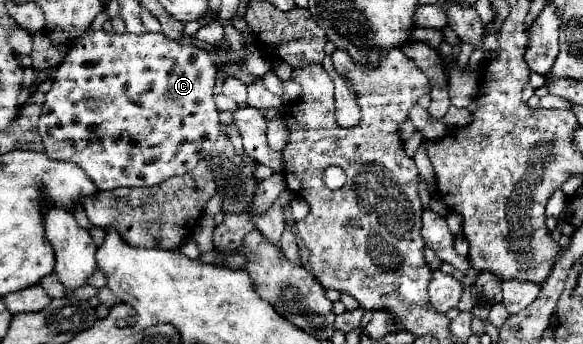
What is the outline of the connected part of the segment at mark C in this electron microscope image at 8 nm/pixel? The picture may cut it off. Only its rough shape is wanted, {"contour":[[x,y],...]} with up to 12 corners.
{"contour":[[88,30],[38,132],[98,190],[156,186],[216,142],[216,66]]}

